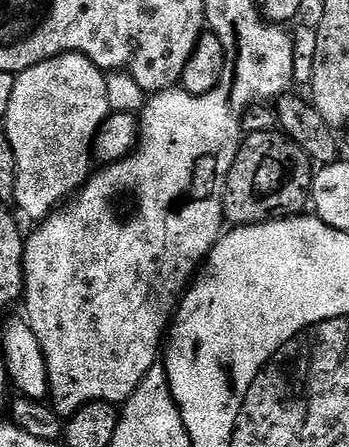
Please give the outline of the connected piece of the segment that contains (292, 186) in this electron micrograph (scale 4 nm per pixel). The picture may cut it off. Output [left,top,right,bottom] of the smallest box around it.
[222,131,310,227]

